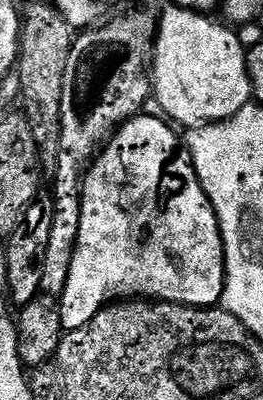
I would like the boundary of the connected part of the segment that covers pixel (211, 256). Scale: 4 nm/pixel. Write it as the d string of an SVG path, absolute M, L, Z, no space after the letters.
M141 113L121 123L116 128L115 135L108 140L106 146L84 172L80 189L82 223L78 225L78 241L74 261L70 265L70 277L66 281L66 289L58 303L60 324L64 326L65 332L76 331L82 325L86 325L100 310L109 306L113 301L132 301L137 297L143 297L148 301L177 303L183 307L215 307L220 303L224 292L224 242L220 236L220 222L198 181L192 164L192 154L186 149L181 136L179 139L171 131L173 128L163 118L155 119L154 116L148 114Z

